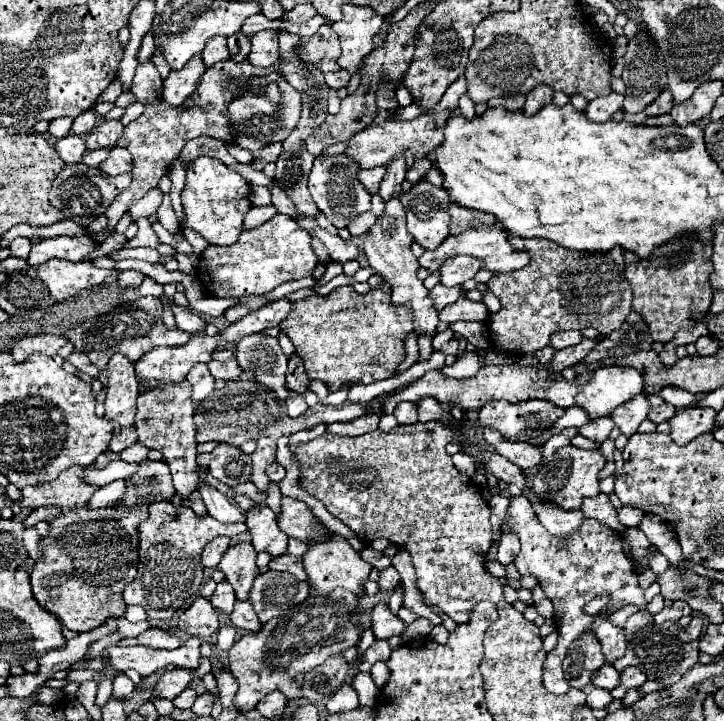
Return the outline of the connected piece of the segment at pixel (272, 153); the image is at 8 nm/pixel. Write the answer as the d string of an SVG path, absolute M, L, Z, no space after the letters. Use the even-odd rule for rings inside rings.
M270 143L268 147L262 147L262 149L258 149L258 151L254 153L252 167L260 171L260 169L262 169L266 163L270 163L270 161L276 161L276 159L278 159L278 155L280 155L280 151L282 151L282 143Z

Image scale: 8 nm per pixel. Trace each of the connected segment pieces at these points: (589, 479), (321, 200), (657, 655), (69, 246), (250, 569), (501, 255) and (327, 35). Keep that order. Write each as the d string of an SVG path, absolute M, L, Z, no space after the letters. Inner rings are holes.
M566 445L566 447L558 449L552 459L558 459L560 463L548 463L548 465L540 467L530 485L530 491L534 495L538 495L542 501L552 503L560 509L572 511L572 509L582 509L582 501L586 497L600 493L598 471L606 463L600 451L584 451L584 449L576 449L574 445Z
M320 155L314 159L314 167L310 171L310 195L326 219L338 229L346 227L356 215L370 209L370 193L358 181L358 171L360 165L348 155Z
M648 611L634 613L626 621L624 631L628 639L628 649L626 649L626 655L614 663L614 667L618 669L638 667L648 677L648 681L656 681L662 687L672 687L698 663L698 655L700 655L698 641L688 641L688 643L680 641L668 629L662 629L660 625L656 625L654 617Z
M52 237L52 239L44 239L44 243L32 247L30 257L26 261L28 261L28 265L44 263L50 257L62 257L66 261L82 261L98 247L100 247L100 243L96 243L94 239L88 239L88 237Z
M236 543L232 545L222 561L218 563L218 569L224 571L226 581L234 587L236 599L244 601L248 599L250 587L258 575L258 565L256 565L256 551L250 543Z
M488 227L488 229L474 229L474 231L464 231L458 237L446 237L436 249L426 249L424 255L418 259L420 267L428 269L430 273L438 271L440 265L446 259L452 259L456 255L472 255L482 261L482 269L488 271L516 271L520 269L530 257L522 251L514 251L506 239L506 231L502 227Z
M322 25L314 37L302 41L292 51L300 61L306 61L318 67L322 73L338 71L338 55L340 55L340 41L338 35L332 31L330 25Z

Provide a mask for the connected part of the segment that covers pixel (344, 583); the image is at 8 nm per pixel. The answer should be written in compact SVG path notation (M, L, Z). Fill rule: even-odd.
M334 535L330 541L326 543L318 543L318 545L310 545L306 555L302 557L304 561L304 569L308 575L308 585L310 585L310 595L318 597L318 595L328 595L332 593L332 589L342 587L352 591L356 597L364 595L364 583L370 577L372 565L366 563L358 551L354 551L348 541L340 535Z

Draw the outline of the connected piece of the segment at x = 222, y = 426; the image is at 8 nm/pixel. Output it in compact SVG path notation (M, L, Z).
M236 379L228 381L224 389L220 389L220 395L210 395L206 401L202 401L196 407L194 413L194 425L196 425L196 441L216 441L216 443L228 443L228 445L244 445L248 441L258 441L262 437L270 437L278 441L282 435L290 435L304 429L314 429L318 423L348 423L356 417L362 417L372 407L370 403L352 403L344 401L342 405L324 405L318 403L310 407L304 415L292 419L286 413L284 401L280 401L268 387L262 387L254 379Z

